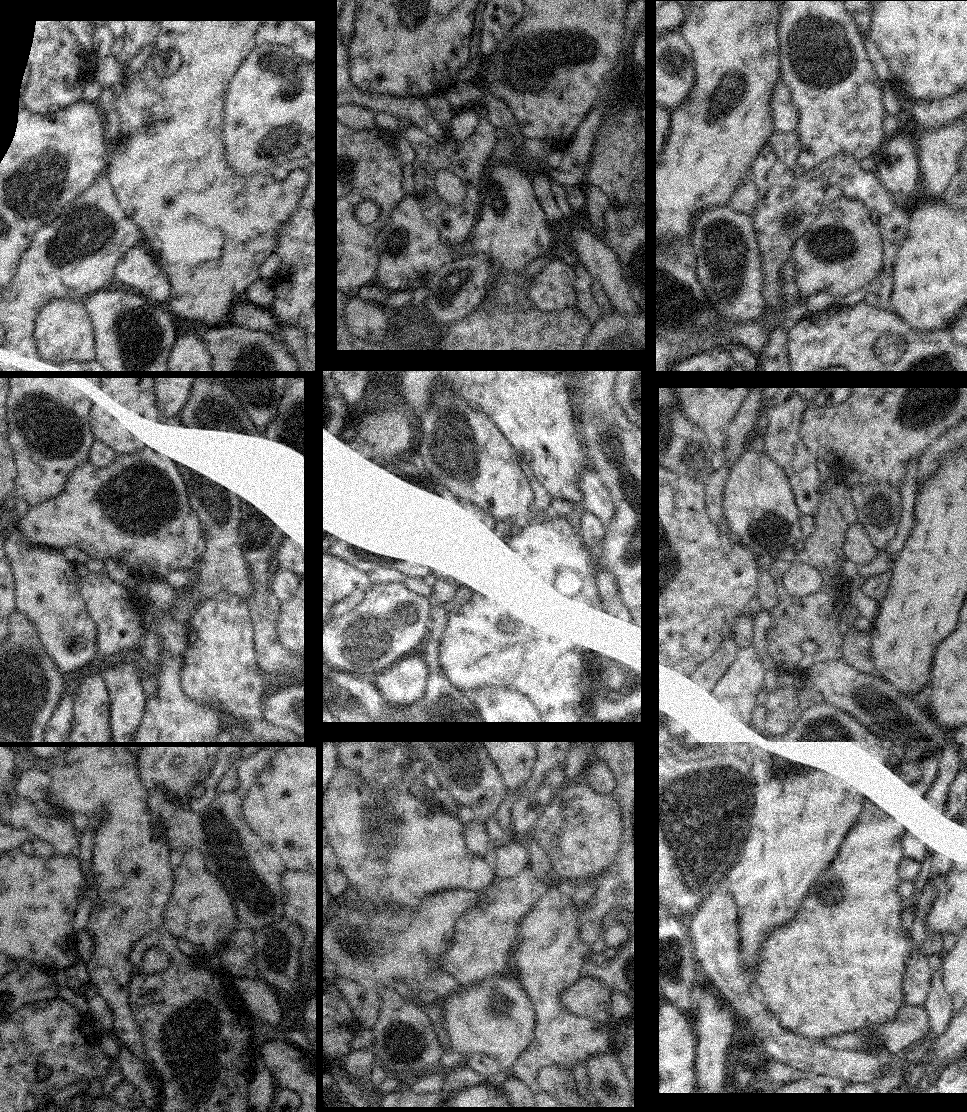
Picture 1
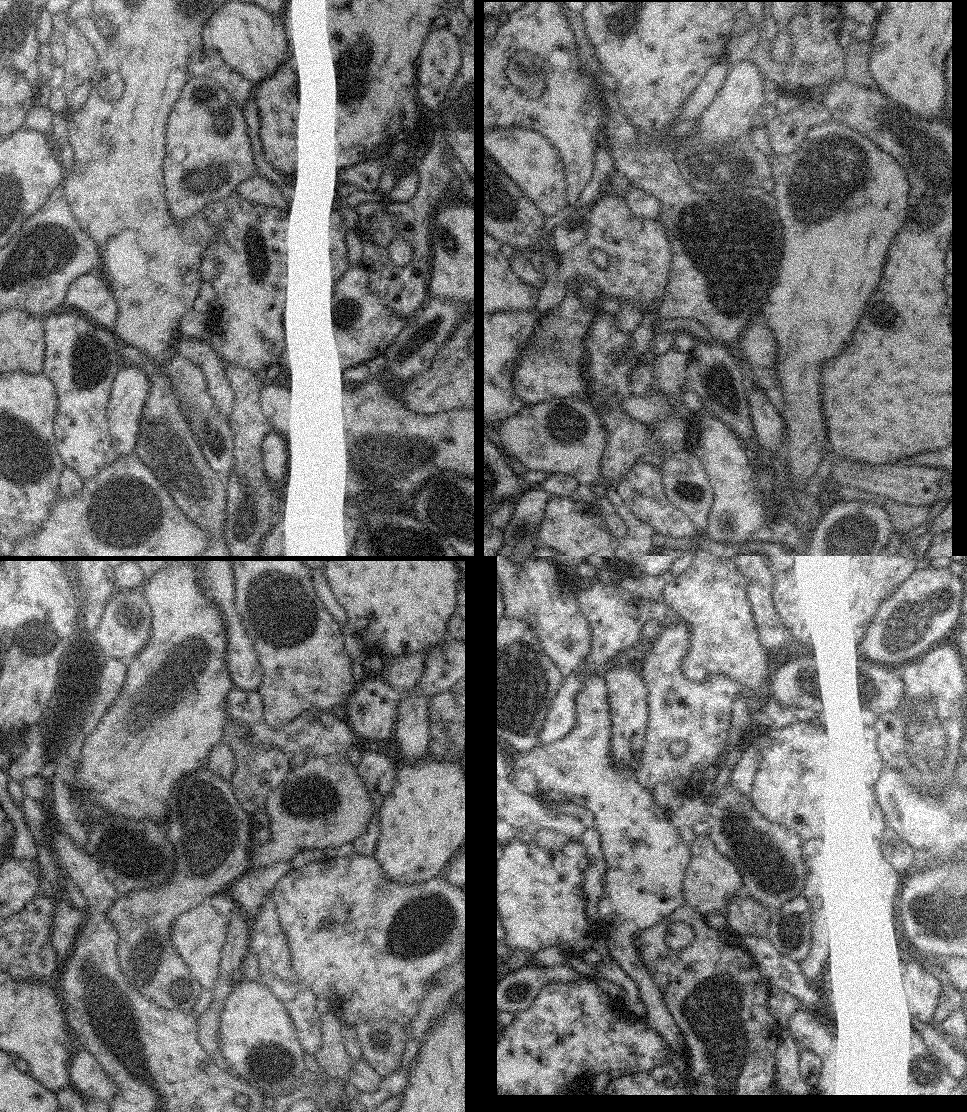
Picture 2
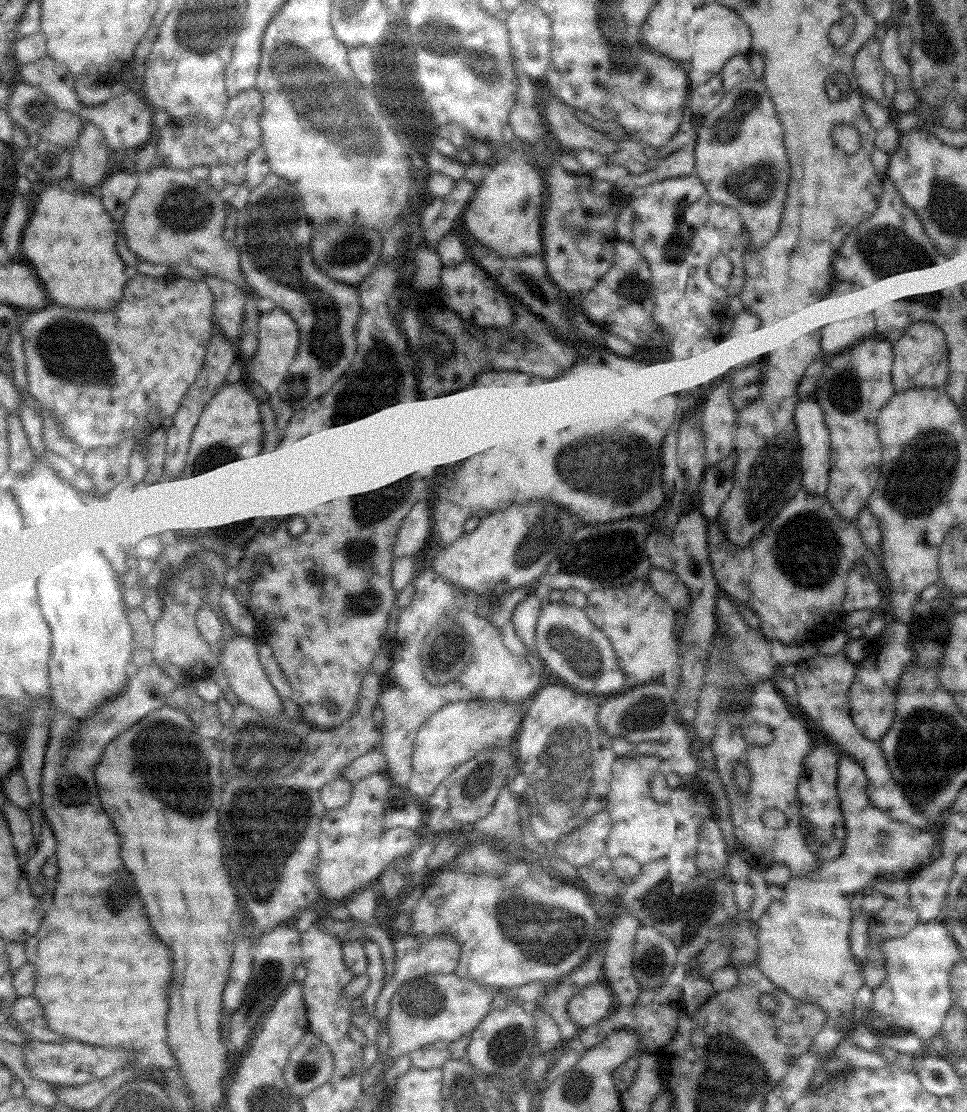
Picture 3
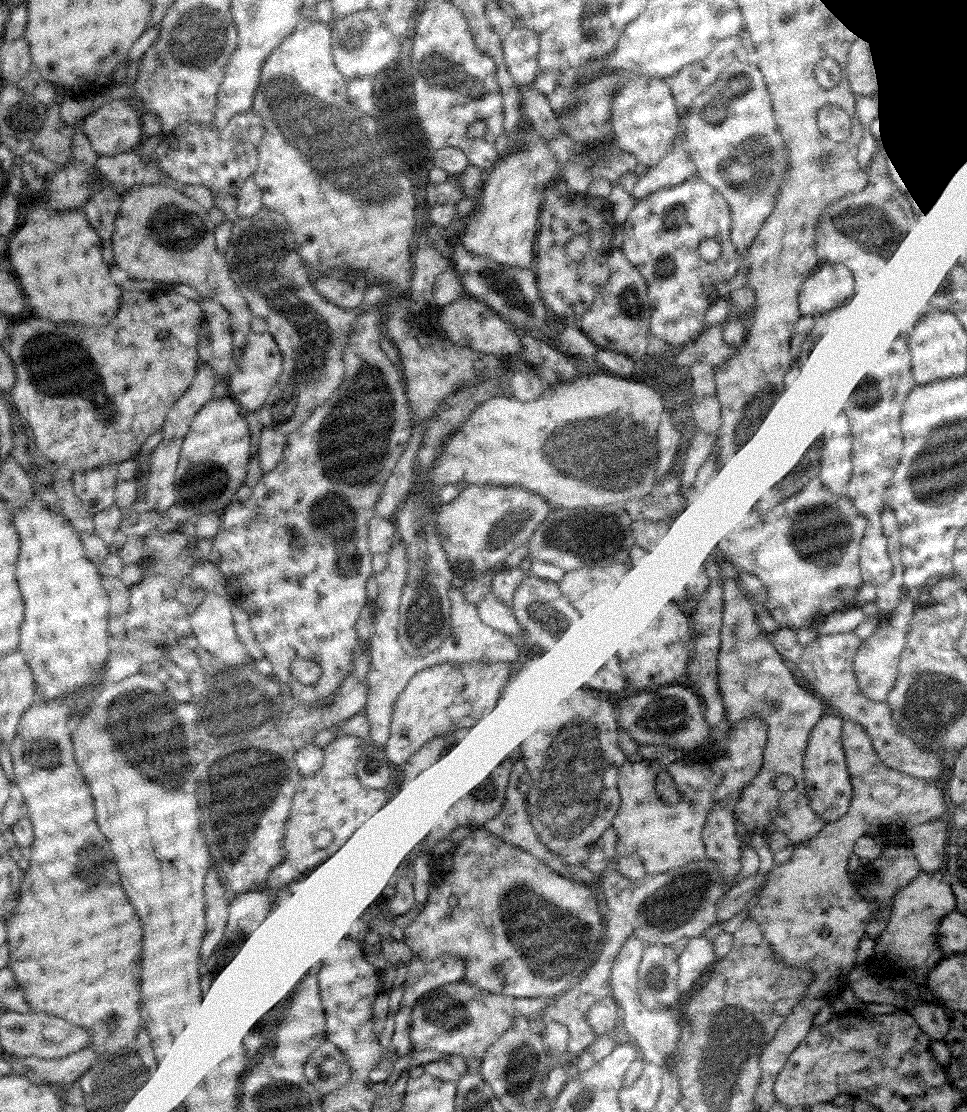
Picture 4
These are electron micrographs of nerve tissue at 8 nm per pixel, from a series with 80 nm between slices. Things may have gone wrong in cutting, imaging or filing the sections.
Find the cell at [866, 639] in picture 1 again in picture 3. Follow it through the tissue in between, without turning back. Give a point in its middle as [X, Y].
[142, 624]

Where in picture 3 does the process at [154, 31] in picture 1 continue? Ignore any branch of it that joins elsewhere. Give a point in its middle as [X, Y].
[869, 75]

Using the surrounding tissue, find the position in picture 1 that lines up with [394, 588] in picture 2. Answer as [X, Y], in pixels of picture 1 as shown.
[931, 37]

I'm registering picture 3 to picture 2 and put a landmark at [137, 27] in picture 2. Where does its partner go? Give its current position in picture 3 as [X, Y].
[810, 28]

